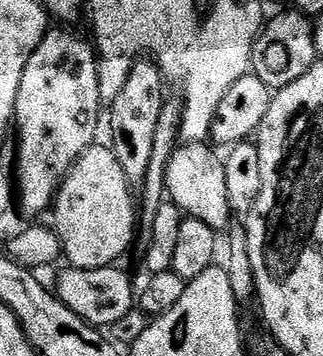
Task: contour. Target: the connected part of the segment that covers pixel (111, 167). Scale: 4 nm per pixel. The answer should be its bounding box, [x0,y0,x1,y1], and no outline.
[53,145,137,269]

